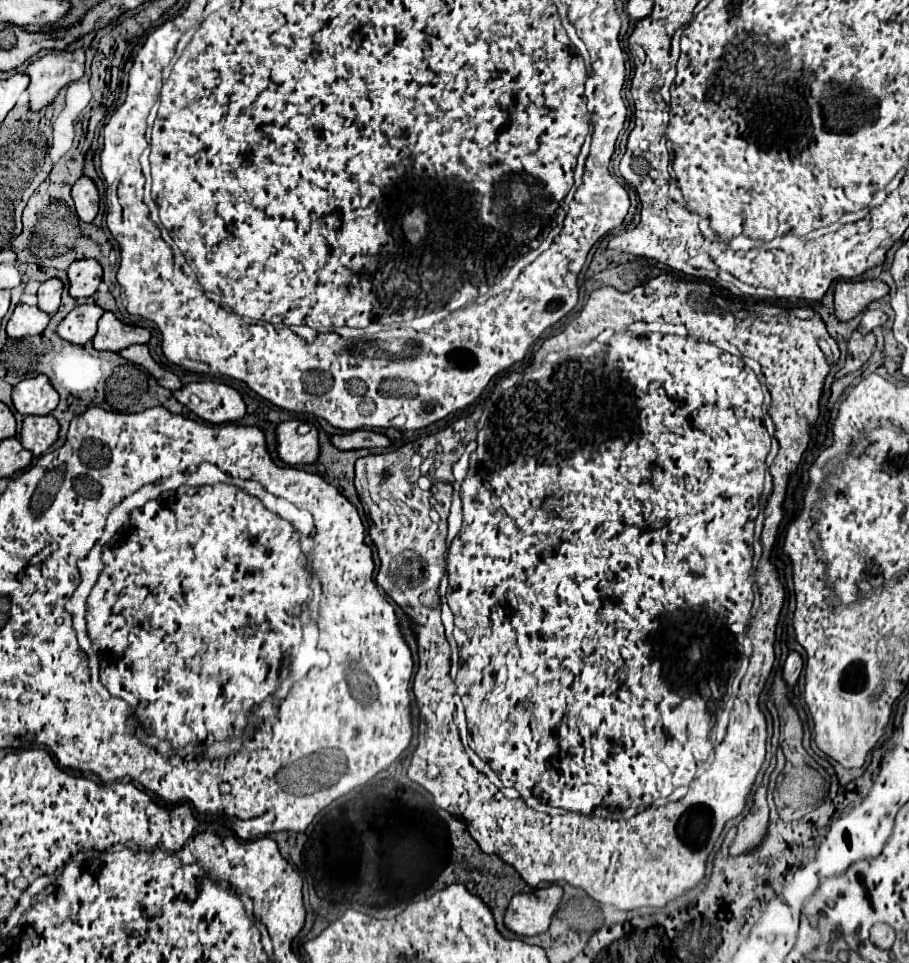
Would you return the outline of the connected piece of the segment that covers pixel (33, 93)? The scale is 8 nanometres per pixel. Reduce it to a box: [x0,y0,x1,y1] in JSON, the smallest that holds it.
[28,49,84,111]

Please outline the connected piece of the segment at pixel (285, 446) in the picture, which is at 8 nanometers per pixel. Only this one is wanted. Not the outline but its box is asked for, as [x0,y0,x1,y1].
[276,421,318,465]

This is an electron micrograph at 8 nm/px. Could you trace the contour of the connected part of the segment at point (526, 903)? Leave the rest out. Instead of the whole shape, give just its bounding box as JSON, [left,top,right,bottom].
[504,885,562,935]

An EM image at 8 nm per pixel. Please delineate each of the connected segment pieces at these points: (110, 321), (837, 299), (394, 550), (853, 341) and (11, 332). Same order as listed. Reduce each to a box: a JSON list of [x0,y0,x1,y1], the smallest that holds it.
[[94,313,150,351],[834,279,888,321],[354,275,840,911],[836,331,876,377],[6,305,50,339]]

